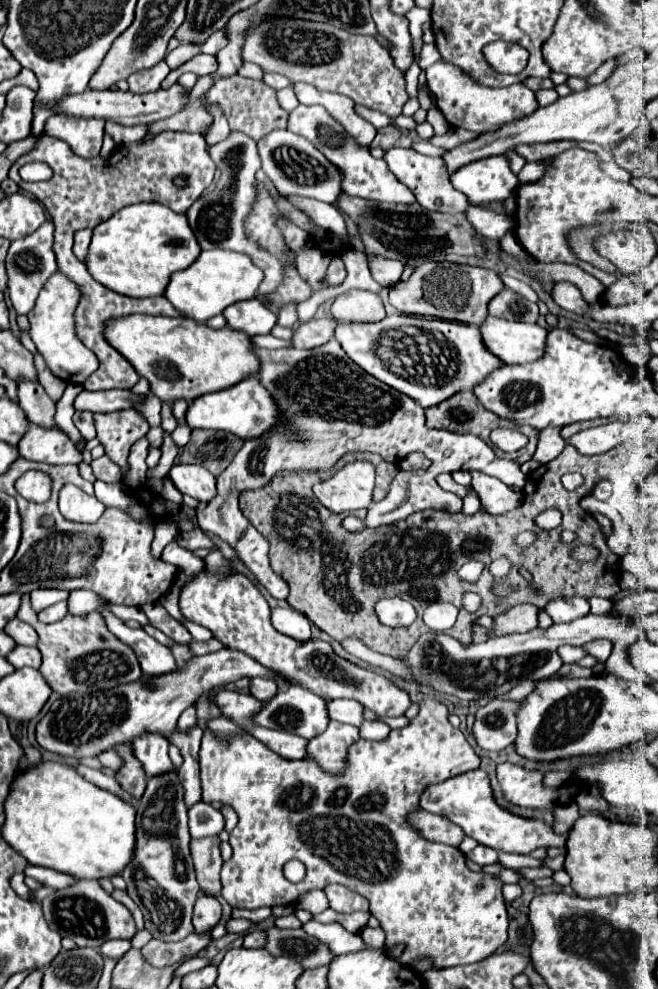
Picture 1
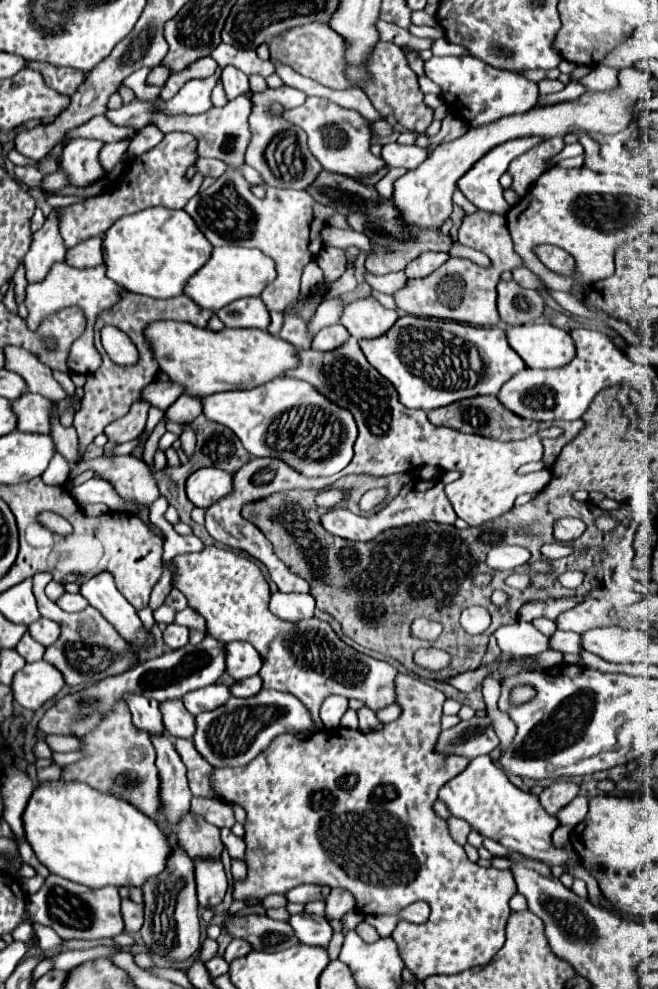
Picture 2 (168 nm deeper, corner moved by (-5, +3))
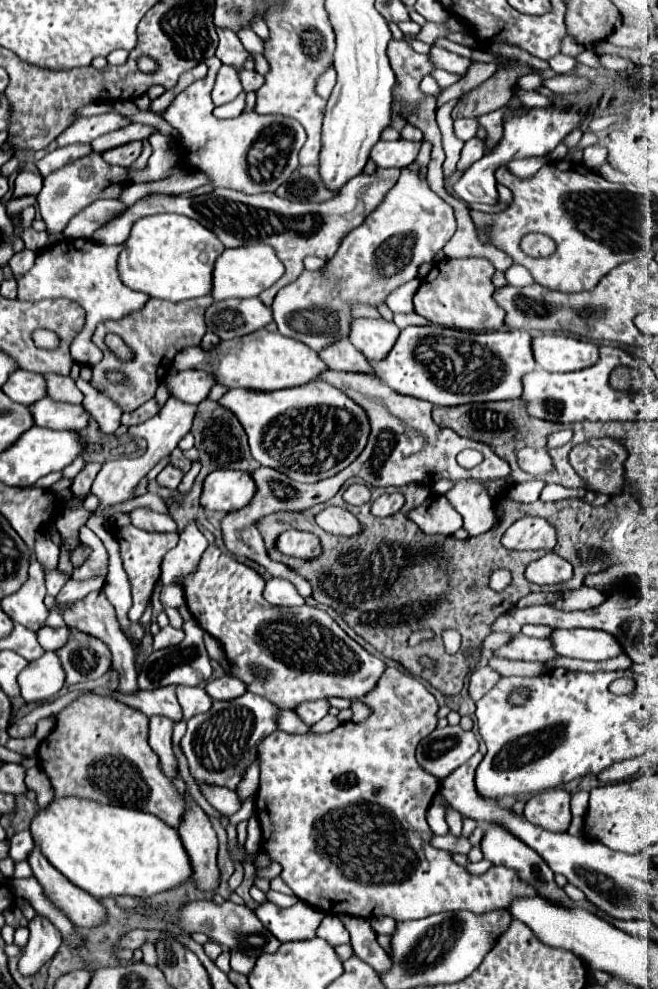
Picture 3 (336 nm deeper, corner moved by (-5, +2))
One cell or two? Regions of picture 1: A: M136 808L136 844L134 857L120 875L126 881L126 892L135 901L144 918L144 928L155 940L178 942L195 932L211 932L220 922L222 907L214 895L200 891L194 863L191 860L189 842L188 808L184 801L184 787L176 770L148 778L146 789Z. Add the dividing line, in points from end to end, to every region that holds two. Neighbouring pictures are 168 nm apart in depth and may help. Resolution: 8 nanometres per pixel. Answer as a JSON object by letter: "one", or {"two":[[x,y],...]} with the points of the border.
{"A":{"two":[[200,891],[197,894],[192,909],[191,922],[194,931]]}}

